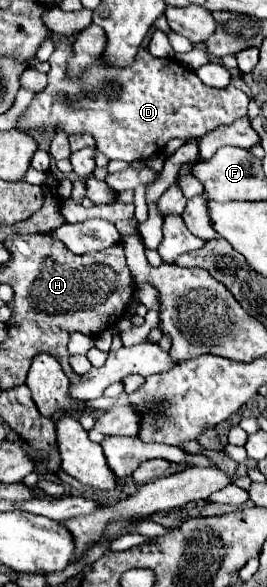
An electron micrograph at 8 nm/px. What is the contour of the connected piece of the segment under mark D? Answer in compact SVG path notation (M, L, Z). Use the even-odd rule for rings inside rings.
M66 40L56 46L54 54L50 56L50 72L48 72L48 86L40 94L34 96L32 104L22 112L22 116L16 122L16 130L28 132L28 130L64 130L70 134L92 134L96 140L96 150L100 150L110 160L148 160L152 156L152 150L158 152L166 146L170 138L182 138L192 136L198 138L206 134L208 130L214 130L216 126L236 122L246 116L250 98L238 90L234 84L228 84L226 88L212 88L200 82L200 78L180 66L176 60L164 60L154 58L146 48L140 48L140 54L136 54L136 62L132 66L124 66L124 70L112 70L112 66L100 66L100 56L92 66L88 66L78 76L68 74L68 62L74 56L74 42Z

